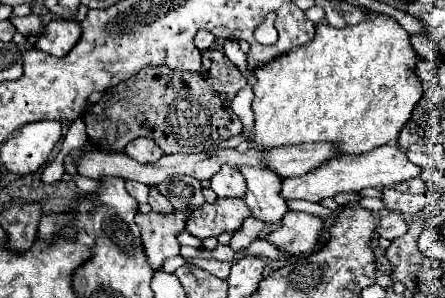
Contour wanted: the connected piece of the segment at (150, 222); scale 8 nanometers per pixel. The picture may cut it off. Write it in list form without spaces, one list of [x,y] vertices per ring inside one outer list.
[[[175,210],[173,214],[137,214],[135,222],[141,228],[141,240],[145,256],[153,270],[159,270],[167,258],[179,256],[177,232],[185,230],[185,220],[189,212]]]

